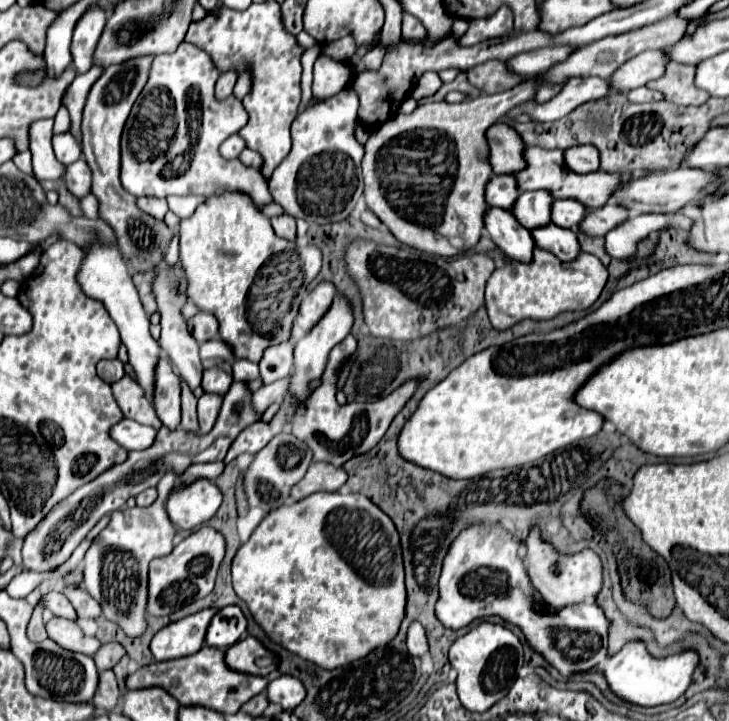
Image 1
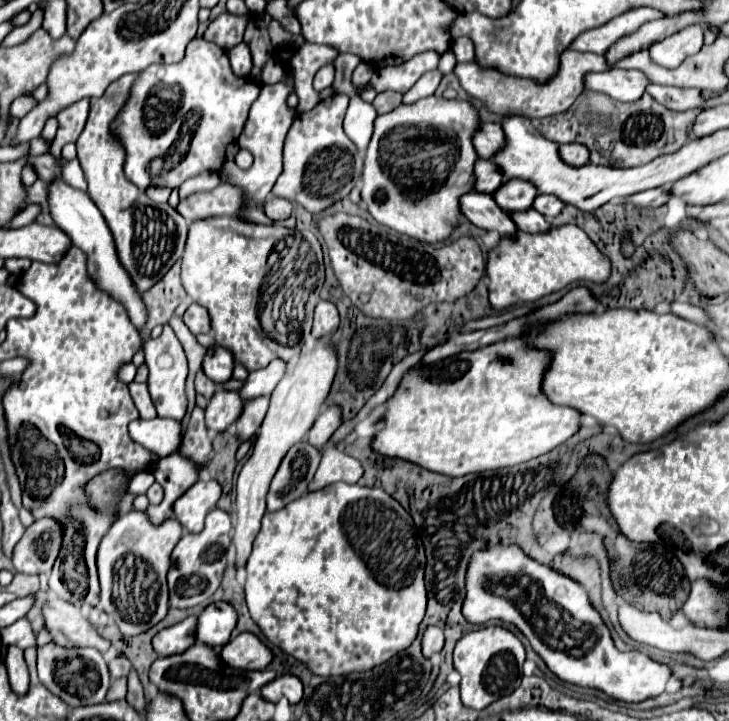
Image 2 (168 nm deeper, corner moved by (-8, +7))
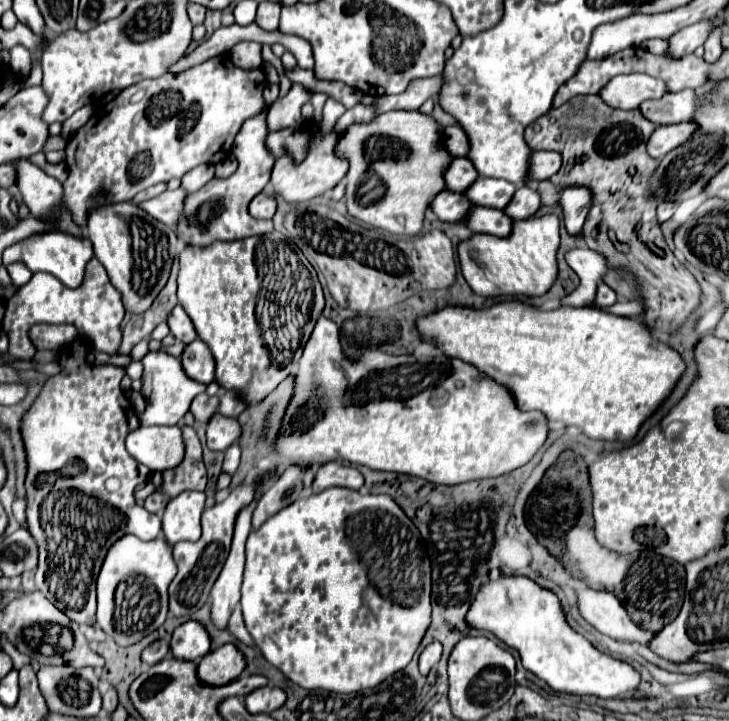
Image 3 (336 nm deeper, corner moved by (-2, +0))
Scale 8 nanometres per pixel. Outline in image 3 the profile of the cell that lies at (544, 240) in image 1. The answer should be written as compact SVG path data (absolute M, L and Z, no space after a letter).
M473 207L473 217L469 217L469 225L467 227L475 229L477 233L509 237L511 229L513 229L513 219L505 211Z

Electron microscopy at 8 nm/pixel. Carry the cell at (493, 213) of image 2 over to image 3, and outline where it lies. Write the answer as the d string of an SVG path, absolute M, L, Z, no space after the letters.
M445 189L445 193L439 193L435 199L433 199L433 213L441 219L441 221L447 221L447 223L459 223L459 221L465 221L469 217L469 211L471 211L473 203L465 197L465 195L457 195L449 189Z

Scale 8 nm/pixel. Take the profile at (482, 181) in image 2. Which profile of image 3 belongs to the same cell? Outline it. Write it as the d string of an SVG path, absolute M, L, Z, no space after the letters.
M457 157L445 173L445 183L453 193L465 193L473 185L473 181L477 181L477 177L479 173L473 163L465 157Z

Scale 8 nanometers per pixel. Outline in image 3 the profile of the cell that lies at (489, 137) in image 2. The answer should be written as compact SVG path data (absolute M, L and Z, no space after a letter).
M445 127L445 149L453 157L467 157L469 153L469 137L461 127Z

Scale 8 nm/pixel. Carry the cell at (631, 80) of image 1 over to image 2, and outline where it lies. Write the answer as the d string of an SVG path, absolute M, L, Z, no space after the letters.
M685 26L677 34L671 34L663 42L649 48L653 62L665 68L677 68L687 56L693 56L703 46L703 26Z

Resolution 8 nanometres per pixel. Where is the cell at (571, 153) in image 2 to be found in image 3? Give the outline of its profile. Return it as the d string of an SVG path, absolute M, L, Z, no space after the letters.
M535 151L533 153L533 169L531 169L531 179L533 181L543 181L551 179L563 165L563 157L557 151Z

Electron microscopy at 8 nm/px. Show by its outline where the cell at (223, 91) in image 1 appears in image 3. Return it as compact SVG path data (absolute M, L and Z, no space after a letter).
M251 41L237 43L231 49L229 55L231 55L233 65L237 65L239 69L245 69L245 71L259 69L261 63L263 63L263 59L261 59L261 45L259 43L251 43Z

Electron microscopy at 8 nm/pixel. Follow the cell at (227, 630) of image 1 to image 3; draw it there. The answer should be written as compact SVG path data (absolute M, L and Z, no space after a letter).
M187 621L175 629L171 639L171 651L177 659L201 661L211 651L211 637L203 623Z

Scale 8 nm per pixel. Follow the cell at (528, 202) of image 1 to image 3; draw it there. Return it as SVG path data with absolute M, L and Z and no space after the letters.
M479 177L473 183L473 189L469 189L469 193L465 193L465 195L469 197L469 201L473 201L473 205L491 207L491 209L505 209L509 205L509 201L513 199L515 191L517 191L517 187L509 185L509 181Z

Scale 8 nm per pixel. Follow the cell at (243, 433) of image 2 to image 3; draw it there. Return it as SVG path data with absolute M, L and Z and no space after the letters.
M235 441L227 451L225 451L225 461L223 461L223 471L225 473L235 473L235 469L239 467L239 457L241 457L241 447Z

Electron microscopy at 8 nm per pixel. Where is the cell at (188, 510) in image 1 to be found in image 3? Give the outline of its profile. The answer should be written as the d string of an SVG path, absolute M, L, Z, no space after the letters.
M189 491L173 497L163 513L163 533L169 545L179 541L197 541L201 537L201 513L205 509L205 493Z

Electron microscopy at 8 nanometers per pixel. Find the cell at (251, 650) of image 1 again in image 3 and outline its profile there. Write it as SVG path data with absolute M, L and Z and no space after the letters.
M229 643L207 653L199 661L197 673L209 685L225 685L229 681L235 681L245 671L245 667L247 667L245 655L237 649L237 645Z

